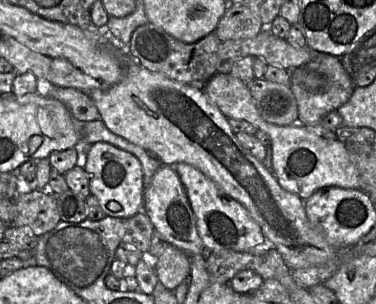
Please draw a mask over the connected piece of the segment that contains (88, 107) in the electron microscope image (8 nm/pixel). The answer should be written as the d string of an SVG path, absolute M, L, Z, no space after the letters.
M38 80L36 93L61 101L77 121L88 122L100 119L99 111L90 96L75 88L58 87Z

